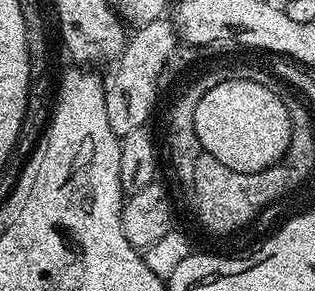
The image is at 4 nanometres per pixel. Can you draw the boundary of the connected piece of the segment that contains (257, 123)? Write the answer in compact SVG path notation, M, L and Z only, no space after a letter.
M259 79L221 81L205 93L197 104L201 145L221 165L251 171L251 167L271 167L292 146L291 118L278 94Z

